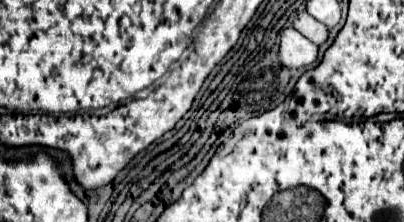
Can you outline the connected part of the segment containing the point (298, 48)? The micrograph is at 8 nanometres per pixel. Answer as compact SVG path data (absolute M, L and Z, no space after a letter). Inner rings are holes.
M293 26L281 32L281 50L279 60L287 68L305 68L317 60L317 46L307 40Z

